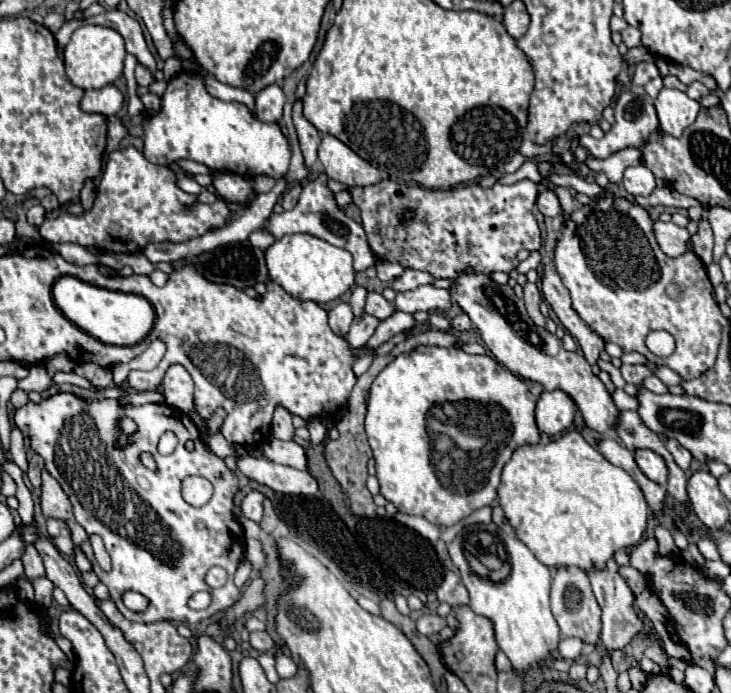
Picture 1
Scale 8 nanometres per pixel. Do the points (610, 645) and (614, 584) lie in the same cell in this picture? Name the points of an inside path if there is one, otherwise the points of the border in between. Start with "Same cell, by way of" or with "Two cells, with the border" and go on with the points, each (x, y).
Same cell, by way of (609, 589)

